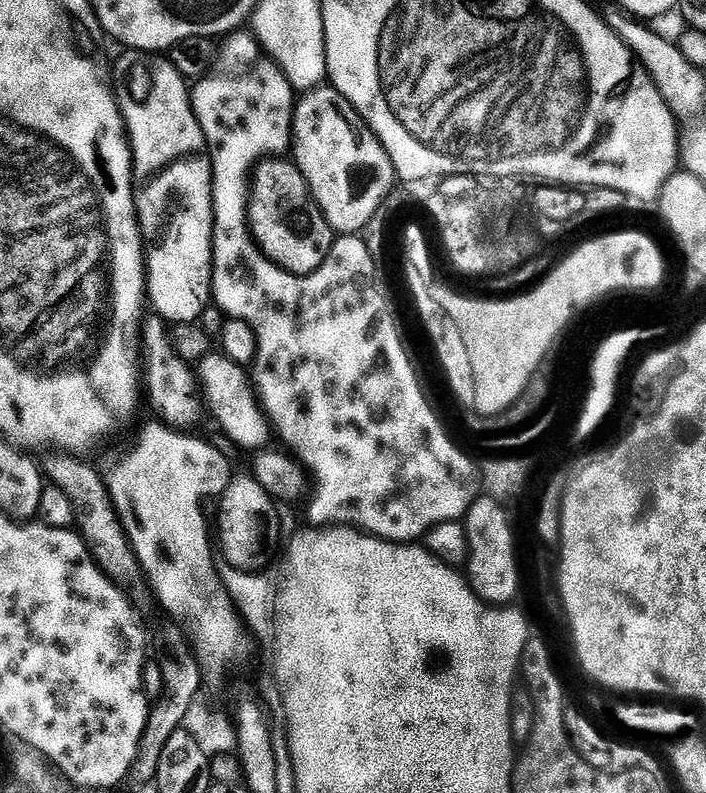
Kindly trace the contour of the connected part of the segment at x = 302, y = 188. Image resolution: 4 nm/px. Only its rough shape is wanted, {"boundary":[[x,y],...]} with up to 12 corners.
{"boundary":[[306,178],[250,188],[246,220],[261,252],[308,276],[334,233]]}

